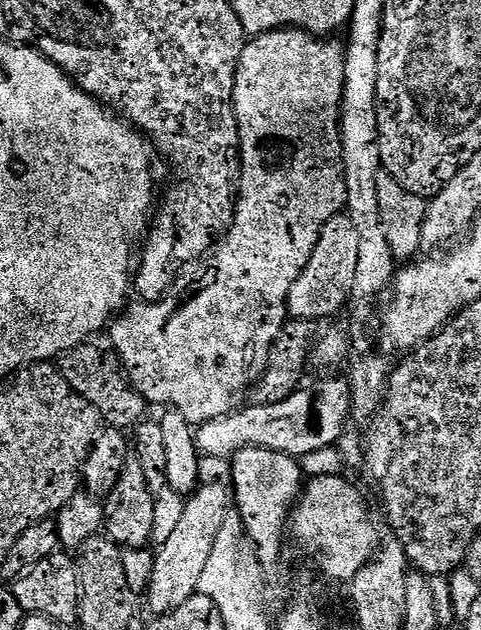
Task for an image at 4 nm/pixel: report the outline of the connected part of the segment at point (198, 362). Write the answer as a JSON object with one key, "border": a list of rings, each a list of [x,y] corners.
{"border":[[[280,29],[267,31],[263,35],[248,38],[243,45],[241,61],[237,65],[235,78],[235,116],[239,122],[239,154],[241,156],[241,182],[237,187],[237,202],[235,205],[235,220],[231,228],[222,236],[215,255],[215,276],[208,278],[207,291],[195,299],[195,303],[187,303],[175,319],[171,319],[171,351],[163,347],[155,347],[151,355],[147,351],[135,351],[135,363],[124,363],[123,369],[130,379],[130,384],[142,395],[148,404],[168,403],[168,408],[180,411],[191,423],[192,428],[198,429],[203,423],[213,421],[222,415],[230,415],[240,406],[239,394],[246,387],[254,385],[258,379],[264,378],[271,362],[272,347],[283,332],[289,316],[287,313],[287,298],[290,290],[303,270],[309,265],[314,247],[318,243],[323,226],[329,220],[340,214],[347,205],[347,173],[343,170],[343,136],[341,134],[341,108],[343,105],[343,90],[345,89],[345,63],[347,52],[344,44],[330,43],[327,37],[316,37],[306,31],[298,29]]]}

